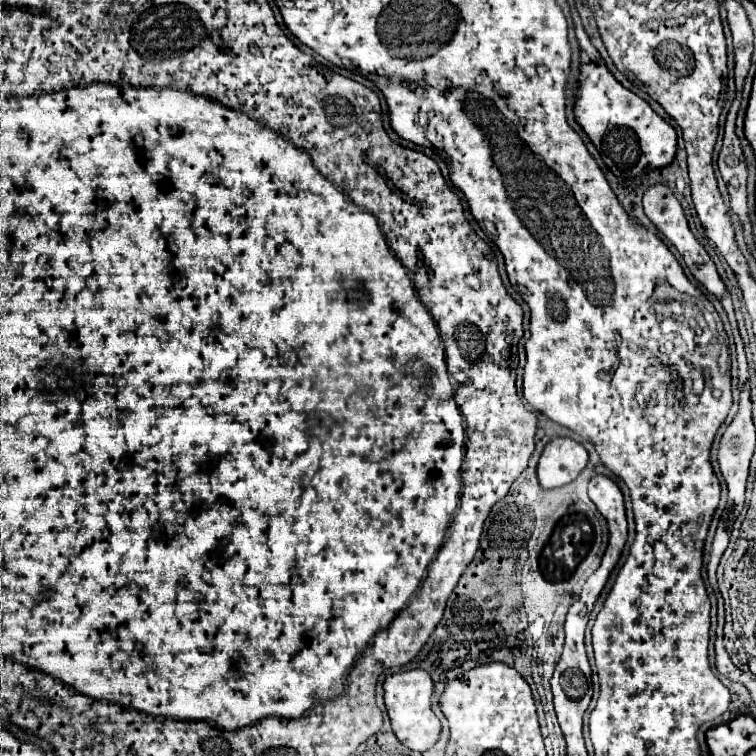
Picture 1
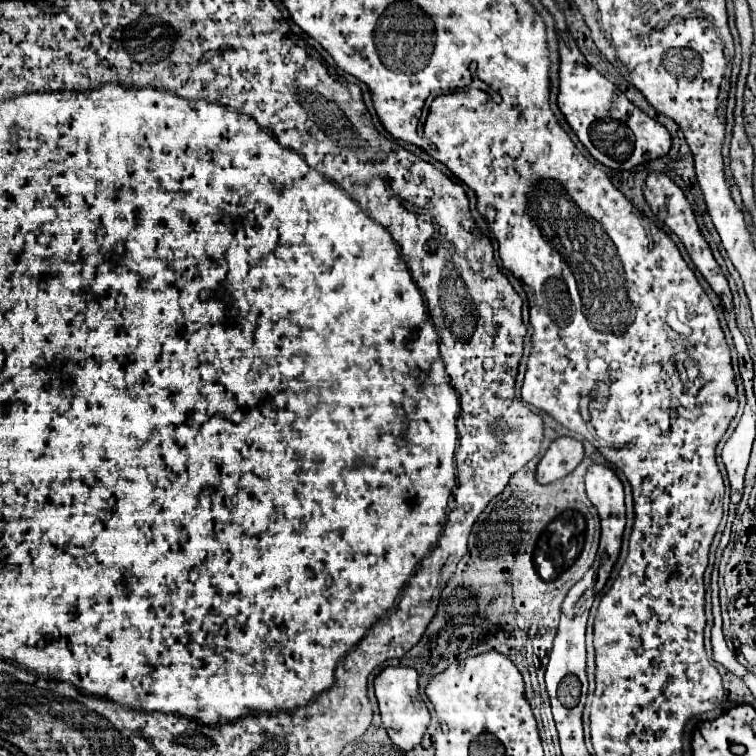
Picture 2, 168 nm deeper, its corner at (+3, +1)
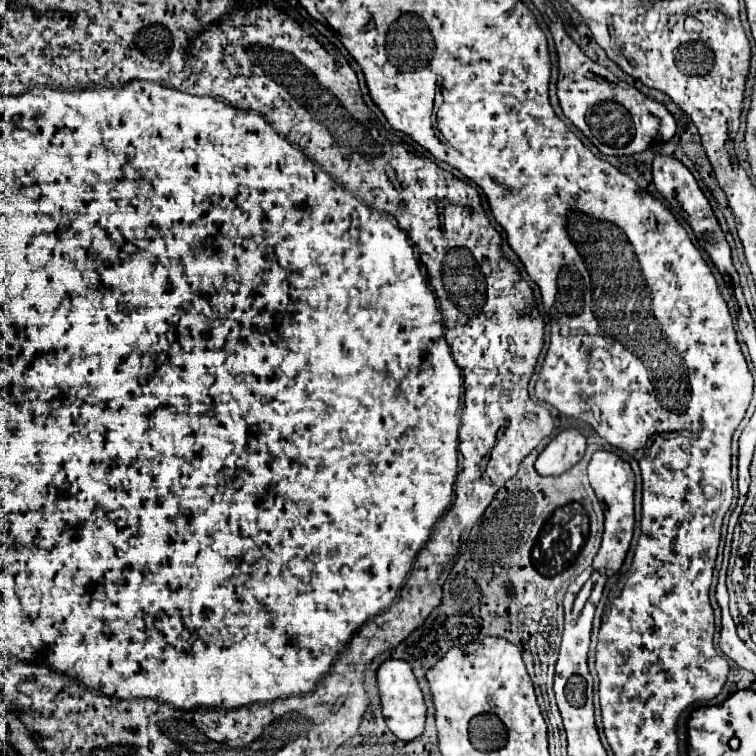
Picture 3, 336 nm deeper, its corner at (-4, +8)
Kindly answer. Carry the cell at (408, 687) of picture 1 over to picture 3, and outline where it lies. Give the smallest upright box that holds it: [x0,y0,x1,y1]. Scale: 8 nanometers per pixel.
[378,660,426,740]

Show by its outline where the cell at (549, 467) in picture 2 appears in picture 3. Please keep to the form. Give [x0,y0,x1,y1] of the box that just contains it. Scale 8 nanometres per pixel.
[536,430,586,476]

